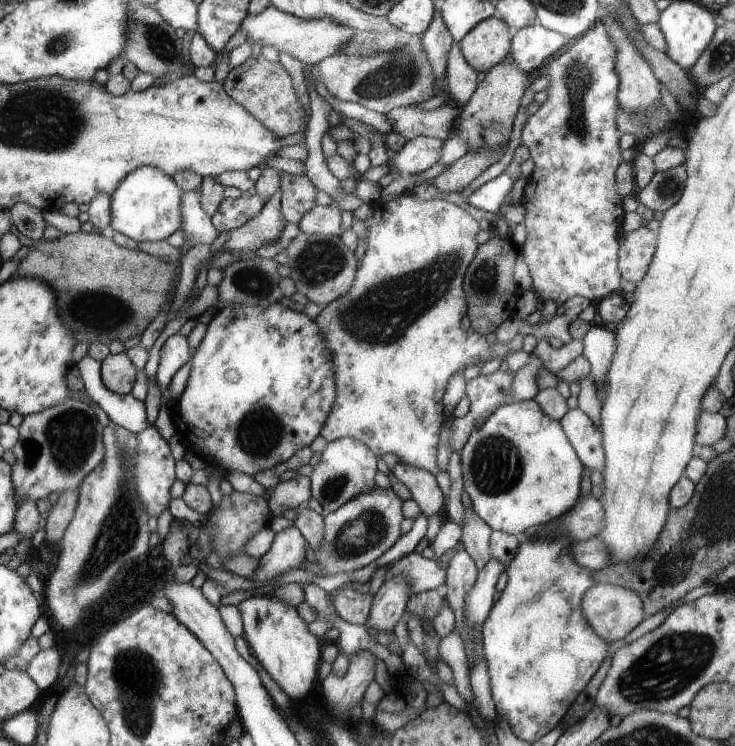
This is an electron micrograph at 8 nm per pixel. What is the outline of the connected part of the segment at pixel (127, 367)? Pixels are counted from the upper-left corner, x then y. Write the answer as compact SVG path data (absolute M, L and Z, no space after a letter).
M126 352L109 354L101 360L101 377L104 386L113 393L127 395L134 388L137 368Z

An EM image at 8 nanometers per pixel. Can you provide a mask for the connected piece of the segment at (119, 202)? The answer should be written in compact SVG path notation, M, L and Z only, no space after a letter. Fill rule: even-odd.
M138 166L110 195L111 232L120 232L136 242L166 240L184 224L183 188L172 175L154 166Z

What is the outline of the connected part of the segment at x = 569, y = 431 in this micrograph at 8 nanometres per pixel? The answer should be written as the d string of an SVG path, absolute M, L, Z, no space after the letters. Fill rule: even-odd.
M579 408L569 409L559 423L580 462L591 470L602 472L606 464L602 433L592 424L590 417Z

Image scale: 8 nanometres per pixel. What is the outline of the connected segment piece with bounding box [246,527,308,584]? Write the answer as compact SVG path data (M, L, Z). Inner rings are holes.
M296 527L276 533L271 549L259 558L258 568L246 580L266 584L274 582L290 569L302 569L306 559L307 542Z

